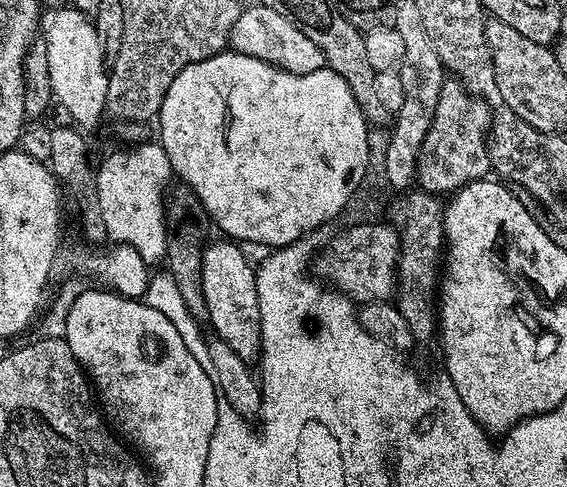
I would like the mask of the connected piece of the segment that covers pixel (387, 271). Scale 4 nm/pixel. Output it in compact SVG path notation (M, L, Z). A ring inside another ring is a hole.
M357 228L337 240L334 249L325 257L316 258L316 275L328 285L345 293L358 305L385 302L397 290L398 252L392 232L386 228Z

